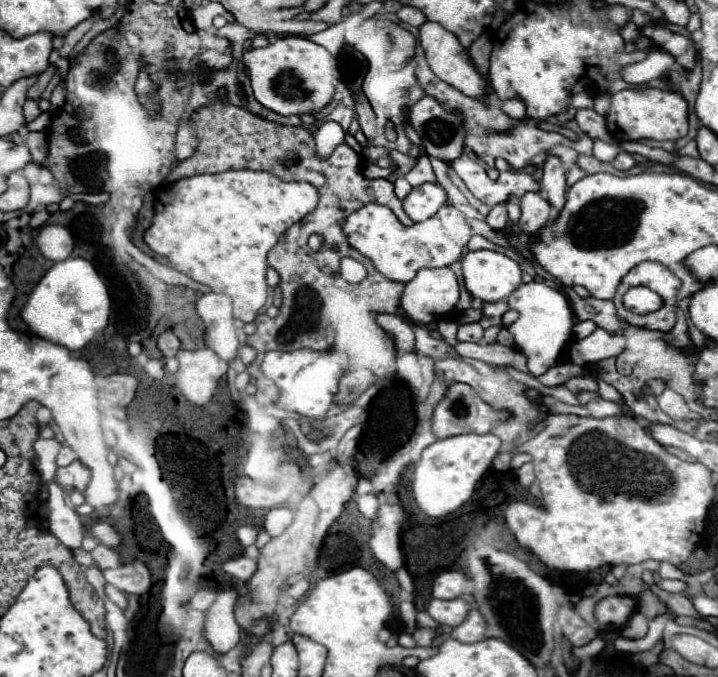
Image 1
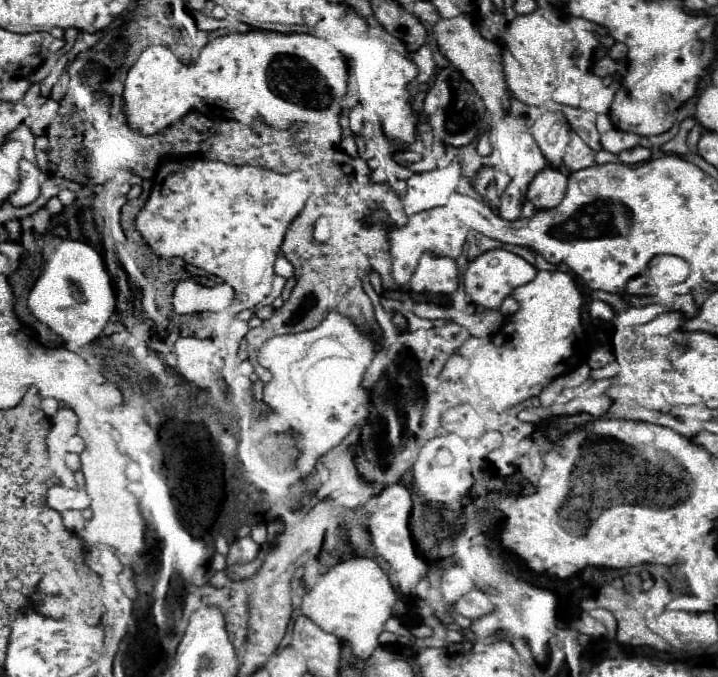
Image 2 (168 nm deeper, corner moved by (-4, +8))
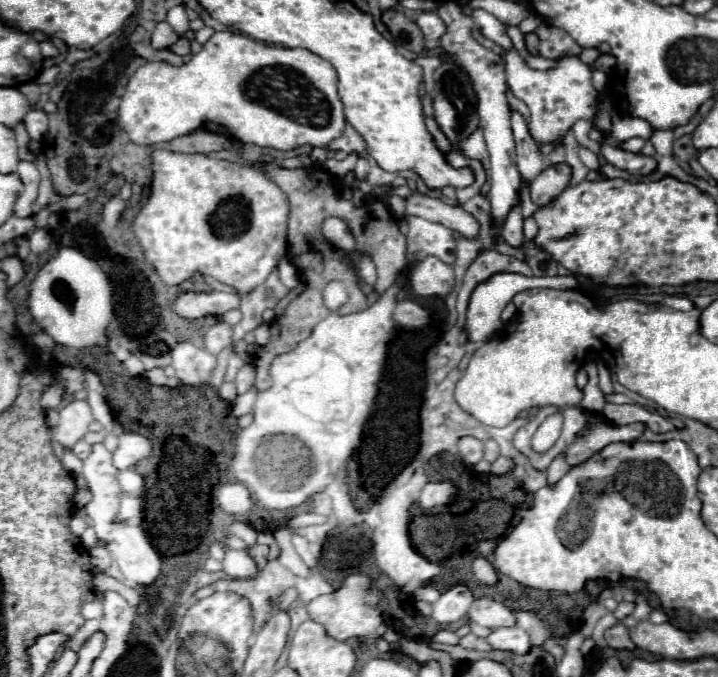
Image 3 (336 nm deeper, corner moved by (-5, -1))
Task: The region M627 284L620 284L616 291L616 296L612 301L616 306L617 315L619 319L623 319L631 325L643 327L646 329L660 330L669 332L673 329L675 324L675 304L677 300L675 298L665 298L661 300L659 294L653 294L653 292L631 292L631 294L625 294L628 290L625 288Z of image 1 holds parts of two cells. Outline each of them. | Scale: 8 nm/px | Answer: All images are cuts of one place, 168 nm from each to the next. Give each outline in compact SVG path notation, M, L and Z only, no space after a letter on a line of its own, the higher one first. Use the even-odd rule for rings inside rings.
M620 284L616 291L616 296L613 297L612 301L616 306L617 315L619 319L623 319L631 325L643 327L646 329L660 330L669 332L673 329L675 324L675 304L677 300L675 298L665 298L663 304L654 312L648 314L637 314L628 310L623 303L624 294L628 291L625 288L627 284Z
M631 292L624 294L623 303L628 310L637 314L648 314L654 312L663 304L659 294L653 292Z

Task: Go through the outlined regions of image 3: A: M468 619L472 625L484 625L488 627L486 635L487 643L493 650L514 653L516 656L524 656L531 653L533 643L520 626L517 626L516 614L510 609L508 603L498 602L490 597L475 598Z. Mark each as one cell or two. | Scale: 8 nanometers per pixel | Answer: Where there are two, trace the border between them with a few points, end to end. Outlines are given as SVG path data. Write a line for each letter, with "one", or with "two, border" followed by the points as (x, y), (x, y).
A: two, border (516, 626), (500, 627), (488, 631)

